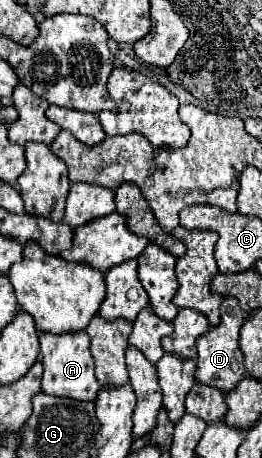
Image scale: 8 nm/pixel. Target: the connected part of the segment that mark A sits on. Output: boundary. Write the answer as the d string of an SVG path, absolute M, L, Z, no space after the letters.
M82 330L76 334L46 334L40 332L40 352L44 362L42 392L52 396L94 400L100 384L94 376L94 358L90 354L90 336Z

